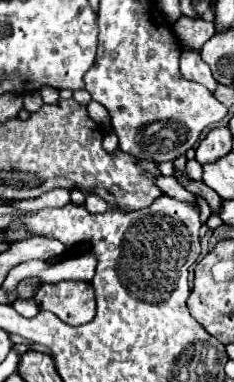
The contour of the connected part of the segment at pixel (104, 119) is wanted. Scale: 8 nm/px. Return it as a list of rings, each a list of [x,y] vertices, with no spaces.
[[[98,102],[88,104],[88,114],[98,126],[102,126],[104,130],[110,130],[110,116],[106,114],[106,108],[102,108]]]

